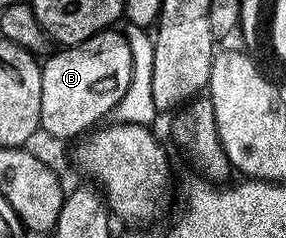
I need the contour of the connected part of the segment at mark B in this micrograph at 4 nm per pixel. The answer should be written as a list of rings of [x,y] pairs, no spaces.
[[[114,31],[98,32],[87,40],[81,40],[79,44],[63,47],[58,50],[62,52],[44,60],[40,78],[42,130],[62,141],[70,142],[73,136],[86,131],[89,133],[95,125],[113,113],[132,78],[132,52],[129,44],[121,31]]]

